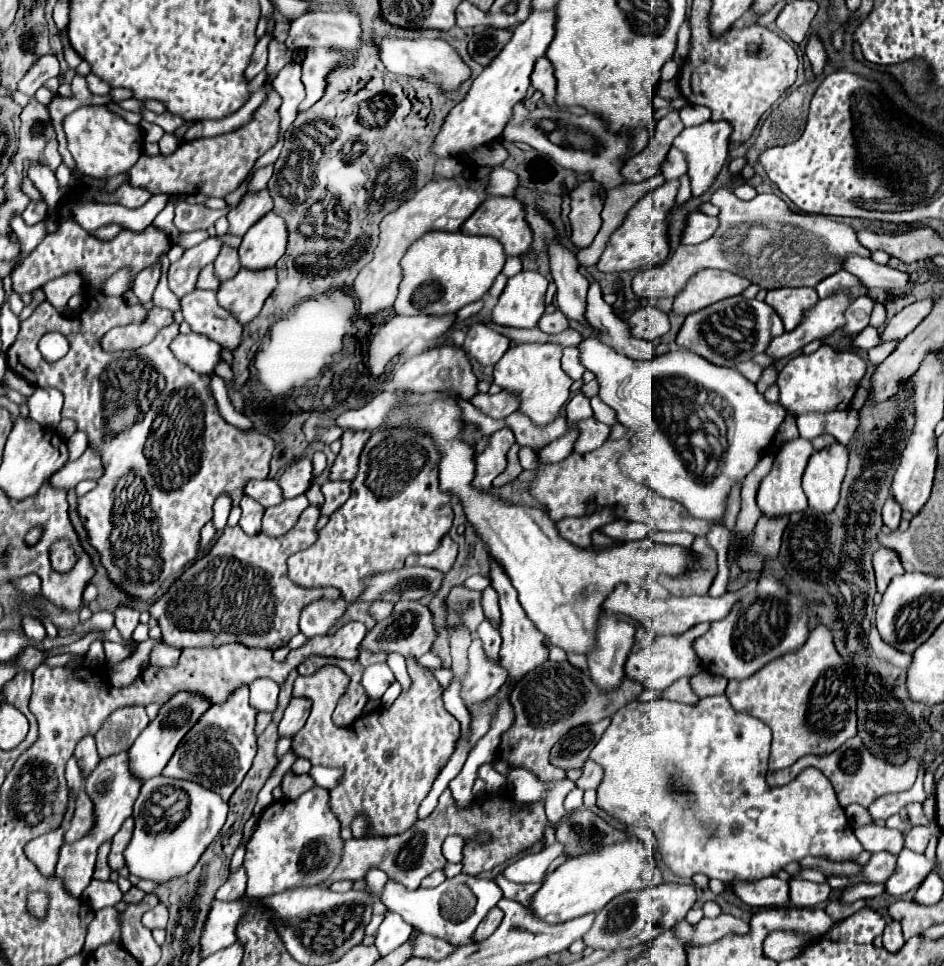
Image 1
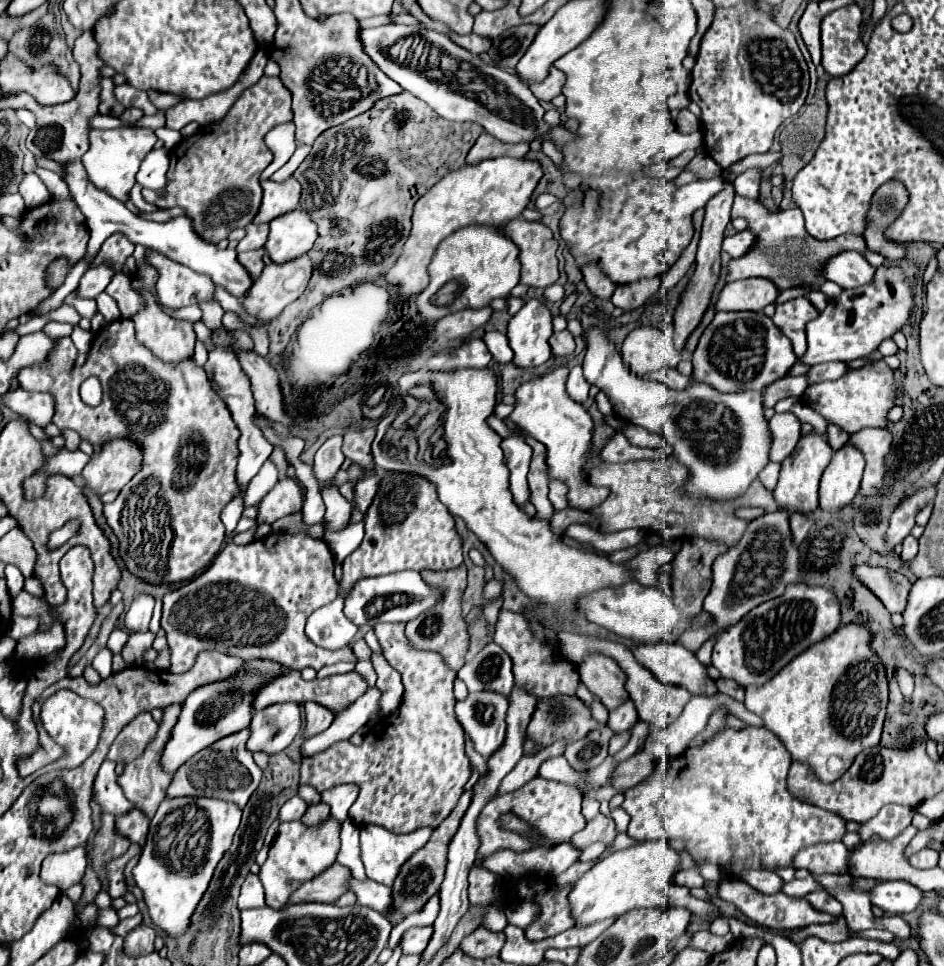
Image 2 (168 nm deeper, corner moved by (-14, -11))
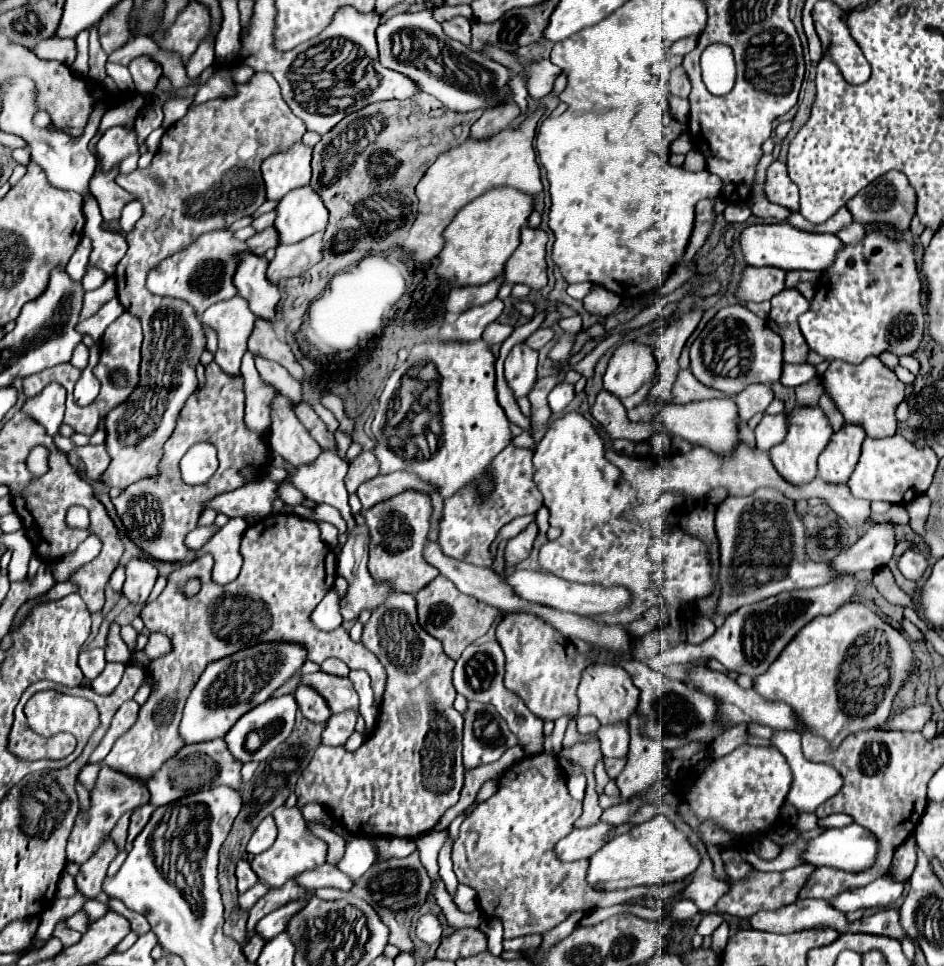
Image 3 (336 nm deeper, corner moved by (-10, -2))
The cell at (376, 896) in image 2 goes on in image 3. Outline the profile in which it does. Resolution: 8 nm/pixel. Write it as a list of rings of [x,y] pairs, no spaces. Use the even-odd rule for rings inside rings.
[[[325,863],[313,871],[305,871],[301,875],[297,875],[297,883],[307,887],[307,889],[319,889],[319,887],[335,887],[341,891],[351,891],[355,881],[351,877],[347,877],[345,873],[341,873],[335,865]]]

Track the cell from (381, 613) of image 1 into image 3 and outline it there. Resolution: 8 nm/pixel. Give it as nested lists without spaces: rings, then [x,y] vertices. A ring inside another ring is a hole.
[[[407,593],[391,595],[385,605],[371,613],[369,623],[363,629],[361,643],[377,655],[387,671],[387,689],[379,707],[375,729],[367,735],[365,743],[357,751],[347,751],[345,745],[319,745],[311,763],[299,775],[295,787],[297,805],[305,805],[309,801],[321,803],[329,809],[339,825],[355,835],[399,835],[415,839],[435,827],[441,815],[459,801],[459,793],[463,787],[463,717],[453,707],[455,687],[451,683],[455,661],[451,661],[451,657],[443,651],[441,643],[435,637],[419,627],[415,597]],[[437,717],[441,719],[441,723],[433,723]]]

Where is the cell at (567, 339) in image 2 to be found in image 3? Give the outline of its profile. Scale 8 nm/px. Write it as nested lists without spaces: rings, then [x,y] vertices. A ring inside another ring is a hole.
[[[541,327],[541,329],[537,329],[533,335],[527,337],[527,345],[539,351],[539,349],[545,347],[547,343],[551,343],[553,339],[555,339],[555,331],[553,331],[551,327]]]

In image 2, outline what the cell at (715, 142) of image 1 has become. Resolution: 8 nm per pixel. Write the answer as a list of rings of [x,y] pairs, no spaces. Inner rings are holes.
[[[727,184],[727,188],[723,192],[719,192],[719,196],[711,198],[705,206],[705,220],[703,220],[703,232],[701,232],[701,242],[699,242],[699,252],[697,252],[697,268],[687,284],[687,288],[683,290],[681,294],[681,302],[675,310],[675,316],[673,316],[673,326],[675,326],[675,334],[673,334],[673,344],[675,344],[675,350],[681,352],[687,338],[691,336],[691,332],[699,326],[705,310],[709,308],[711,304],[711,294],[715,290],[715,284],[719,280],[719,274],[721,274],[721,244],[723,244],[723,232],[725,232],[725,226],[729,224],[731,220],[731,204],[733,204],[733,196],[735,196],[735,190],[733,190],[733,184]]]

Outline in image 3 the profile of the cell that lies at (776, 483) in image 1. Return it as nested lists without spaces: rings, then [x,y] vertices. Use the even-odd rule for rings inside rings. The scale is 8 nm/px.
[[[795,407],[791,411],[791,415],[793,417],[789,419],[789,433],[787,433],[785,441],[775,445],[769,451],[769,457],[771,457],[773,467],[779,471],[779,475],[787,483],[791,483],[795,487],[801,487],[801,485],[807,485],[815,479],[817,457],[825,449],[825,445],[829,443],[829,439],[833,435],[833,429],[831,429],[829,421],[823,417],[823,411],[819,407]]]

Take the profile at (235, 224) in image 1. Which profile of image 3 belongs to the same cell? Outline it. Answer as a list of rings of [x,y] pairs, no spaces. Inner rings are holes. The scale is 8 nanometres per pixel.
[[[295,143],[289,151],[271,155],[261,165],[265,193],[269,201],[279,201],[293,189],[309,185],[311,179],[311,149]]]

